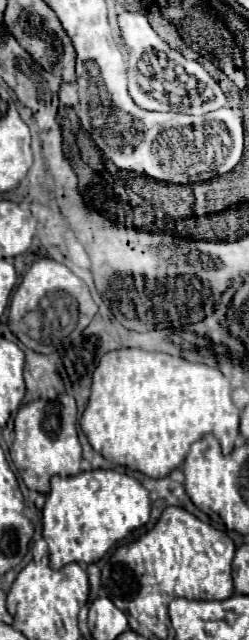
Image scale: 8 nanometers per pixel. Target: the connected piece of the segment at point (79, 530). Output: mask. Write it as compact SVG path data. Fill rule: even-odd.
M93 469L83 471L75 477L53 477L51 493L43 507L43 539L49 545L49 565L51 569L61 569L69 563L97 563L115 543L131 537L137 529L141 529L149 521L151 499L147 489L125 473L117 473L113 469Z

